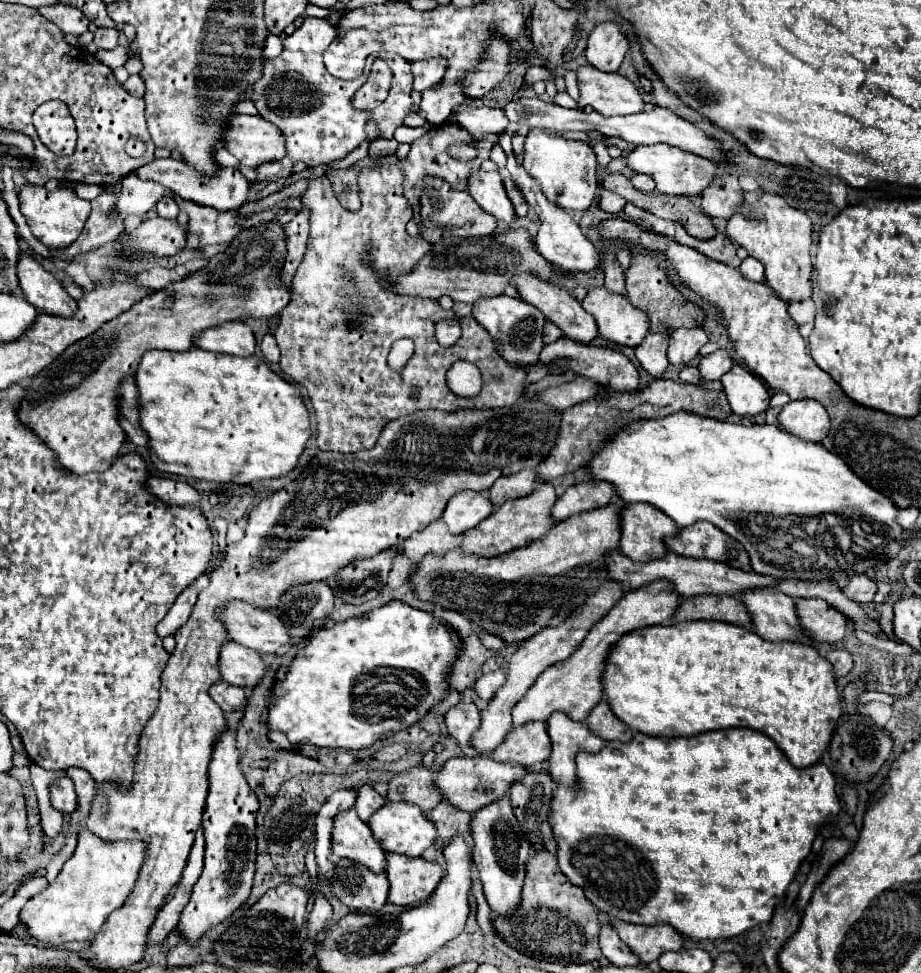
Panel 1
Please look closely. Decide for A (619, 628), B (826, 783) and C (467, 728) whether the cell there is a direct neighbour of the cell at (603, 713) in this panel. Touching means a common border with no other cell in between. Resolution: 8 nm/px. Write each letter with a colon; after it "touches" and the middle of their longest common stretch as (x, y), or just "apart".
A: touches (592, 708)
B: touches (621, 742)
C: apart

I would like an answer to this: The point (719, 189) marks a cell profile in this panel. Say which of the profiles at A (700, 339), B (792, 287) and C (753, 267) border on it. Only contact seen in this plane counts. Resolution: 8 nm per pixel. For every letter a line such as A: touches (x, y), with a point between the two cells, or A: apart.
A: apart
B: touches (737, 209)
C: apart

